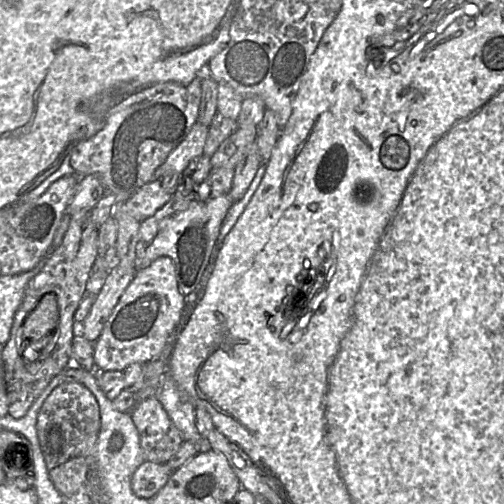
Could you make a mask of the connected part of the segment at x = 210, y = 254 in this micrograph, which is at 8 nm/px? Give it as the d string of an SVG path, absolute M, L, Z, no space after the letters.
M223 194L204 201L193 201L186 209L166 218L155 238L140 250L136 258L137 269L147 267L160 256L167 256L174 263L180 293L190 295L200 284L209 264L212 268L215 262L220 229L232 205L230 196Z

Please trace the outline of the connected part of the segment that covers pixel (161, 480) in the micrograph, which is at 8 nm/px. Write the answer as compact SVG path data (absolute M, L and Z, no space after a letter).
M145 461L132 476L133 493L140 498L152 498L167 483L173 471L166 463L158 464Z

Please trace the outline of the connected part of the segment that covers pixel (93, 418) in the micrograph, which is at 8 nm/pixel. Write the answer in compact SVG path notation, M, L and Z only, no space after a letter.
M77 382L60 384L44 401L36 430L42 459L55 489L64 496L76 494L92 469L100 431L100 411L94 395Z

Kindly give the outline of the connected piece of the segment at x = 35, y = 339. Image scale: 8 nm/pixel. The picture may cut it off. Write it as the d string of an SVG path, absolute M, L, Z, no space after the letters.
M53 293L45 294L36 308L23 324L21 343L25 349L39 350L49 342L49 334L58 325L59 309L57 297Z

